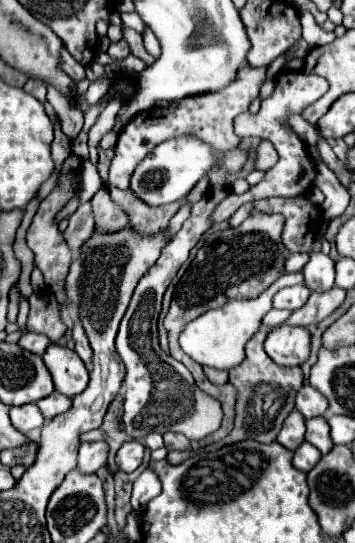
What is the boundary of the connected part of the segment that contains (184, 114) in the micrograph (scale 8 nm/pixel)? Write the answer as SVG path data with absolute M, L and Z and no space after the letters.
M246 65L244 69L240 69L238 79L228 85L226 89L214 91L214 93L204 93L204 95L196 95L196 97L186 97L180 99L176 103L170 103L170 107L162 109L162 107L154 107L148 111L142 111L140 115L136 115L120 133L118 145L114 149L114 159L110 163L110 171L108 171L108 187L118 187L118 189L128 189L130 185L130 175L136 169L136 165L162 141L172 139L172 137L180 137L180 135L194 135L210 145L214 145L214 149L220 151L228 151L234 149L240 139L232 129L232 121L236 115L248 111L250 101L258 97L258 91L266 79L266 69L268 67L250 67Z

